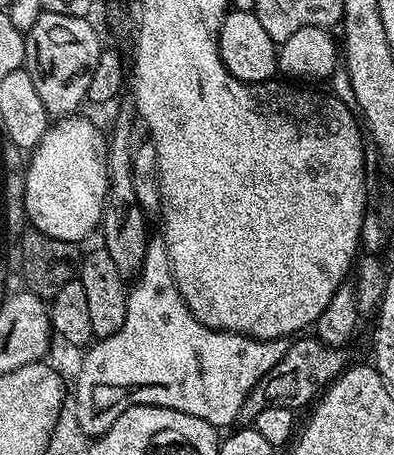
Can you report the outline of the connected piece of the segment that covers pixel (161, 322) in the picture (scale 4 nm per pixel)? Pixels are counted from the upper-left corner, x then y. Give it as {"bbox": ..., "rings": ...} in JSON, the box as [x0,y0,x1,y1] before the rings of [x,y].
{"bbox":[73,241,288,437],"rings":[[[151,241],[138,275],[127,291],[127,312],[124,325],[117,333],[92,342],[86,348],[81,369],[74,377],[75,403],[73,410],[81,429],[88,437],[98,437],[125,413],[130,407],[164,407],[189,413],[209,421],[217,429],[230,428],[231,422],[239,419],[241,405],[245,397],[285,357],[288,348],[287,339],[250,339],[248,335],[238,335],[236,331],[218,331],[207,327],[185,305],[181,293],[175,284],[171,258],[167,246],[162,241]]]}

